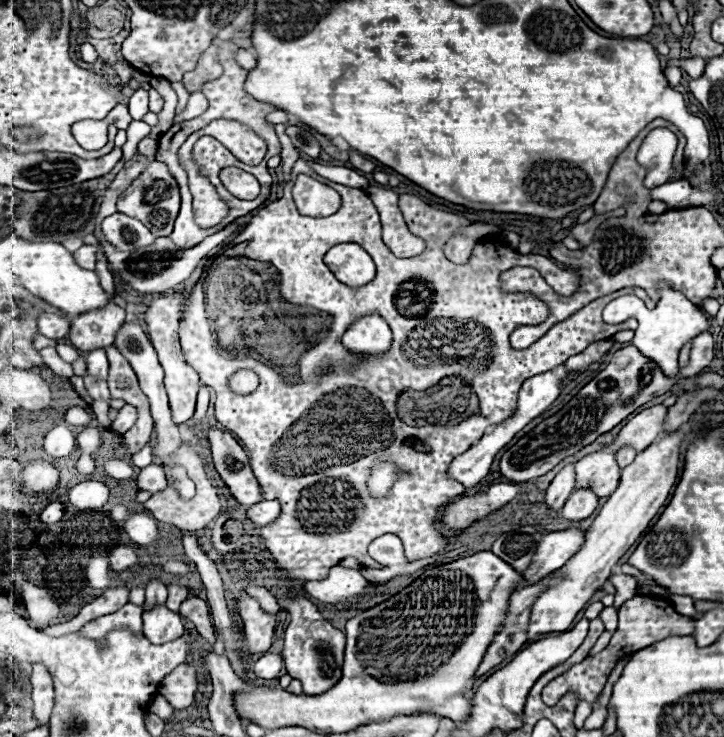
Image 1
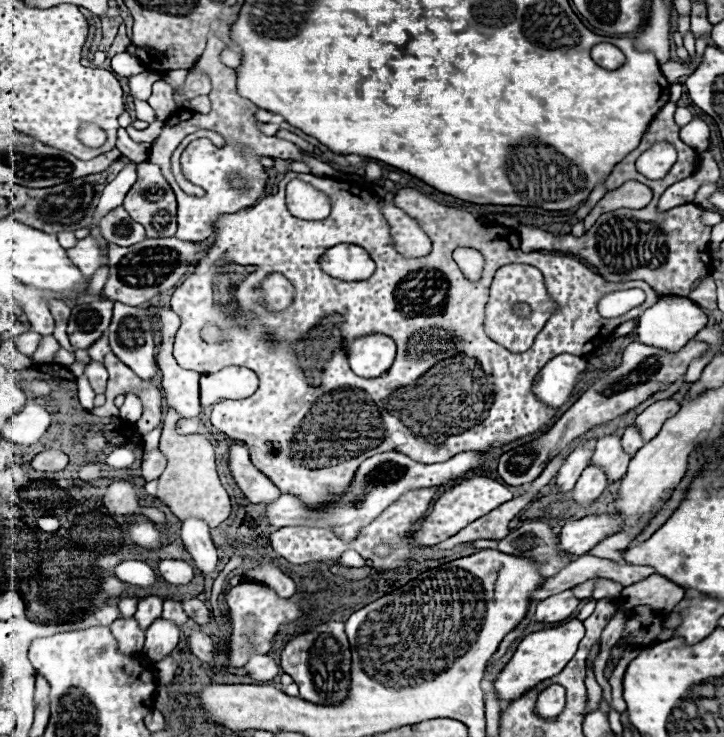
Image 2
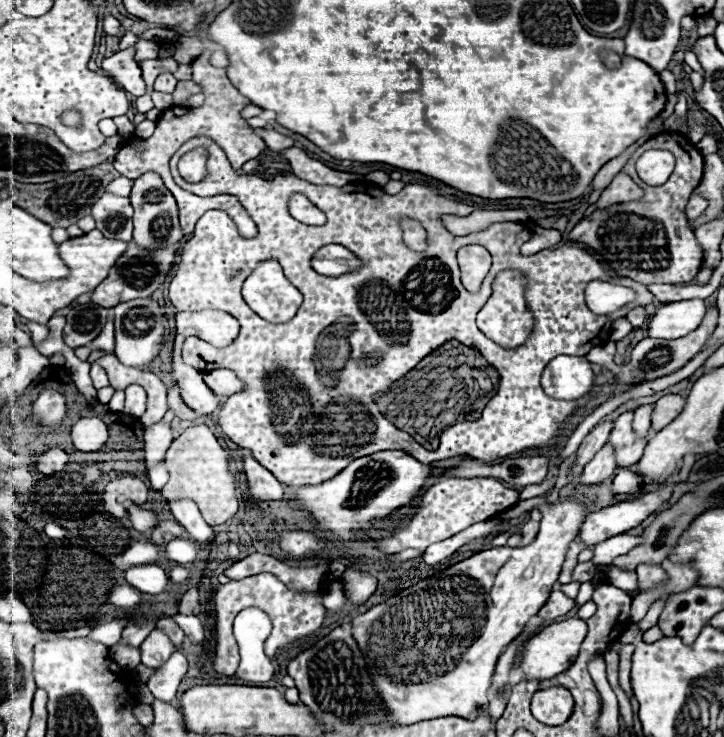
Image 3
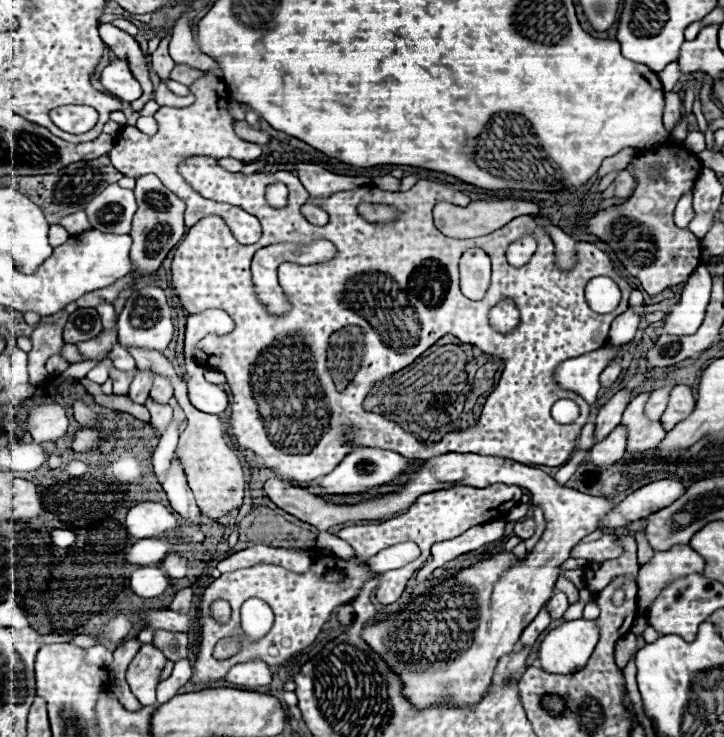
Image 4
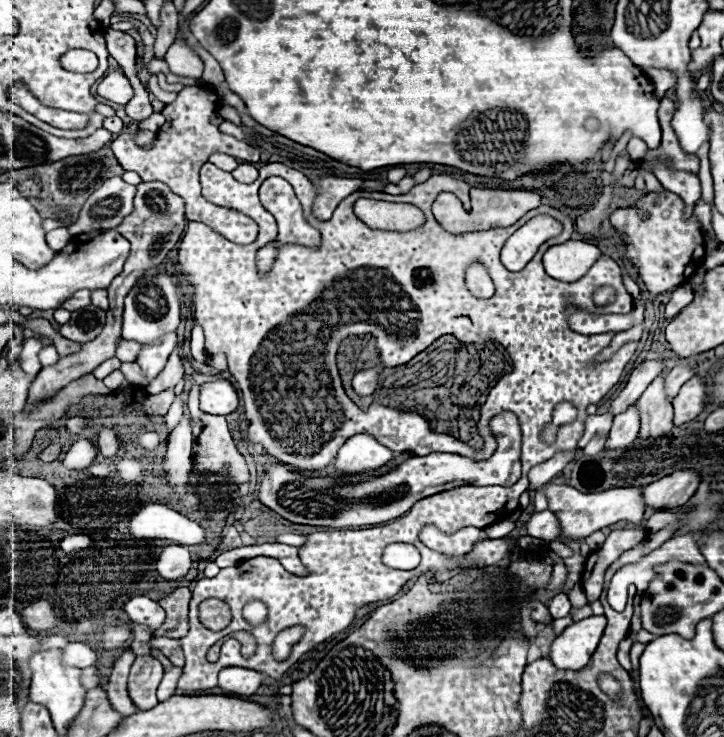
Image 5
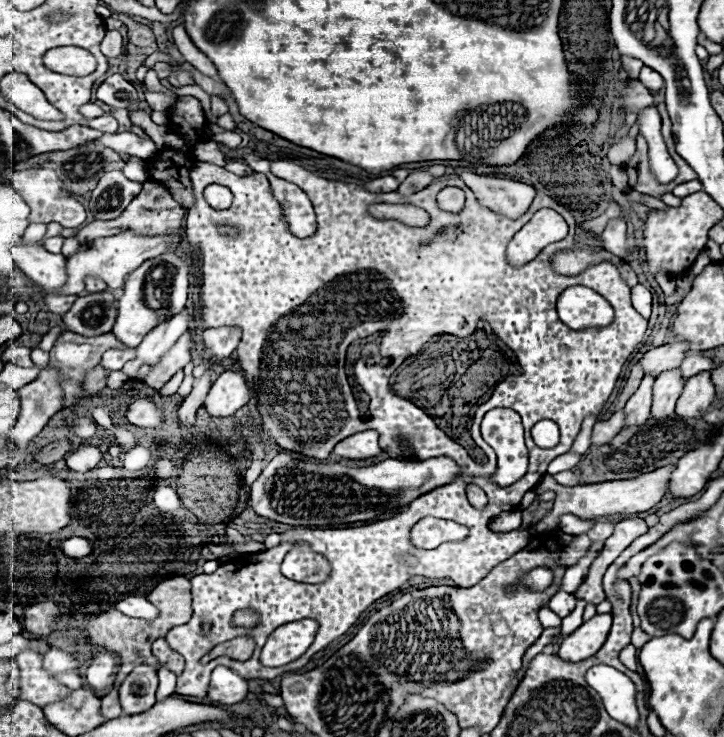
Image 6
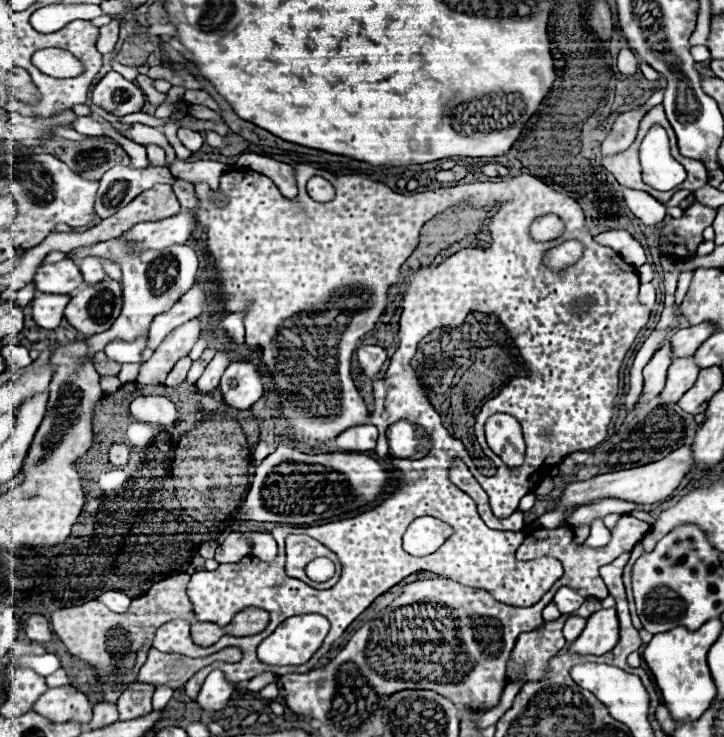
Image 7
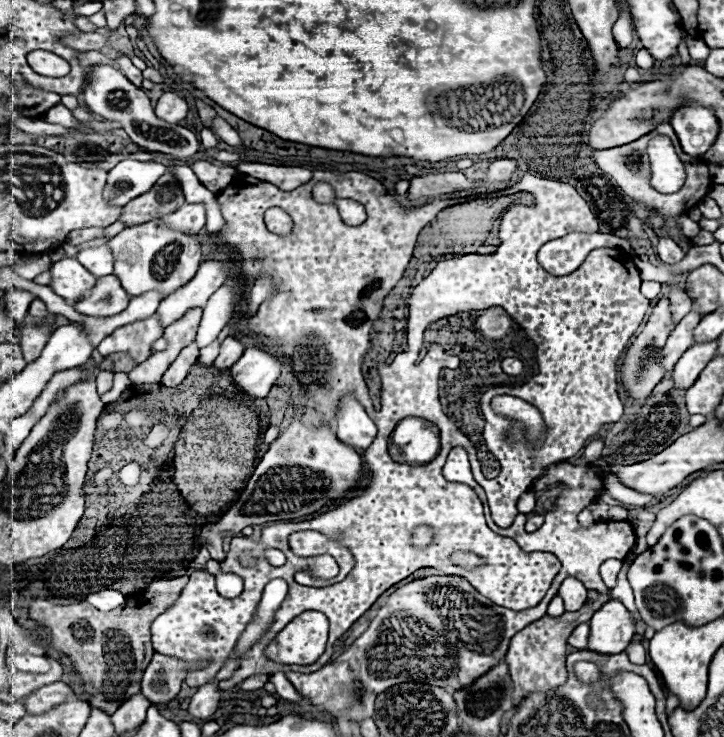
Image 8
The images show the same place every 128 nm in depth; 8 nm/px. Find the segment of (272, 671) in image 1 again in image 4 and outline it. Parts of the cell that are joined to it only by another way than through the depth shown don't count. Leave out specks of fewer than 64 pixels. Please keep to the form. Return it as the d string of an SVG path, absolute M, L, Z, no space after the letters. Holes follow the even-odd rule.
M252 598L242 604L240 622L242 622L240 628L248 640L260 640L260 636L266 636L270 632L274 614L266 602ZM248 660L248 662L242 662L242 664L236 664L228 676L226 676L228 682L234 682L234 684L242 684L242 686L266 686L272 682L272 672L270 672L270 666L264 664L262 660Z

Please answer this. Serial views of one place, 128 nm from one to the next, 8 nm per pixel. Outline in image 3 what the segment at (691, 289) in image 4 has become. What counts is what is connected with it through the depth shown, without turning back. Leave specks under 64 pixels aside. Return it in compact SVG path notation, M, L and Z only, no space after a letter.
M700 298L662 304L648 320L648 336L662 340L678 340L688 332L696 330L704 314L706 306Z

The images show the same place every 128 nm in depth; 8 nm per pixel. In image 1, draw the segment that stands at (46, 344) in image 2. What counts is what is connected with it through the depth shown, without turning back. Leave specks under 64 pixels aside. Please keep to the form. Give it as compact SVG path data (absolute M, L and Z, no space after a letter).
M44 348L44 350L40 350L40 356L44 358L46 366L48 366L56 376L60 376L60 378L72 378L72 376L74 376L72 366L70 366L68 362L64 362L64 360L56 354L54 348Z

